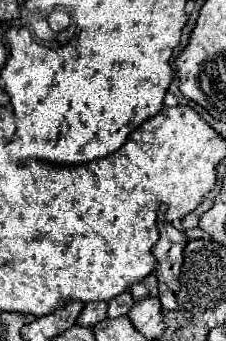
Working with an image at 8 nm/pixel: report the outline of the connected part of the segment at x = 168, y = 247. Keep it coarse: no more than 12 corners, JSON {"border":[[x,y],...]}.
{"border":[[157,220],[159,300],[177,310],[179,274],[187,236]]}

